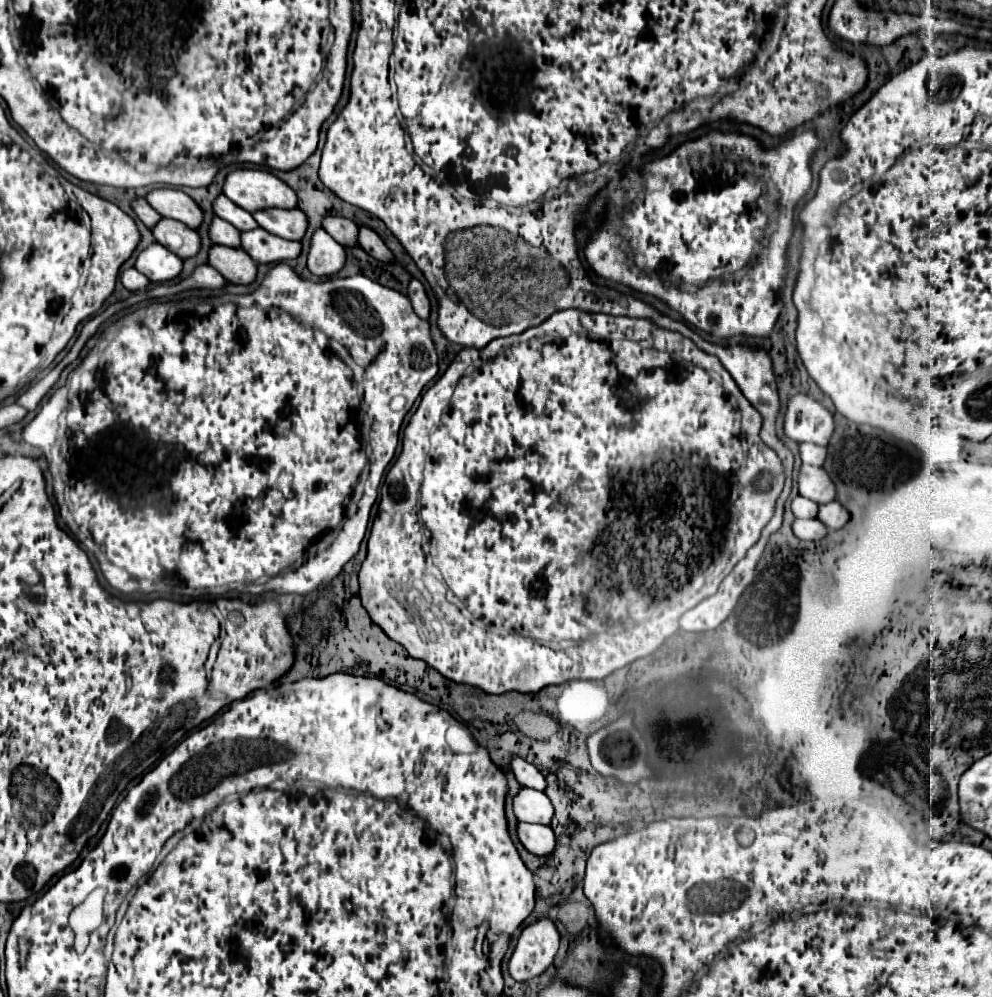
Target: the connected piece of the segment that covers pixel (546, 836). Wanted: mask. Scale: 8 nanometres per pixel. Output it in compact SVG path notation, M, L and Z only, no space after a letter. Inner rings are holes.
M520 821L516 825L516 833L520 843L534 855L548 855L552 853L556 845L556 837L548 825L536 825L536 823L524 823Z

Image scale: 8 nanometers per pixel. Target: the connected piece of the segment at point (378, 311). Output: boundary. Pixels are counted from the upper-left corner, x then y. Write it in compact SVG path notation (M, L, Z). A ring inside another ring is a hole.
M278 263L266 273L262 285L248 295L225 293L210 299L190 297L180 301L152 301L138 307L134 313L128 313L122 319L109 324L97 337L94 348L68 375L66 385L57 388L49 400L42 405L38 415L22 429L22 439L41 449L48 463L53 460L58 461L60 469L68 475L64 501L70 513L74 515L74 521L78 523L80 531L86 535L92 535L92 541L110 559L108 561L100 551L94 553L100 563L102 575L120 593L132 595L138 591L140 593L164 591L170 595L184 595L197 599L197 596L205 595L205 592L207 596L218 597L228 591L239 595L262 595L272 591L278 595L292 593L292 595L304 597L328 585L342 571L342 567L358 553L366 533L370 509L378 495L382 473L386 465L392 461L398 447L400 425L406 413L410 411L410 407L414 405L414 401L418 399L418 395L422 393L422 389L436 377L436 373L438 373L438 357L436 357L434 343L430 339L430 325L428 321L420 319L412 311L412 305L406 295L394 289L388 289L364 275L352 275L346 279L330 277L326 281L310 281L298 275L288 263ZM363 378L366 379L364 398L362 382L360 382ZM292 389L296 389L296 433L292 433ZM362 441L370 443L372 447L368 479L366 479L364 495L358 503L358 511L352 517L344 519L346 507L354 497L356 485L360 483L360 473L364 471L368 463L368 453ZM138 455L144 455L144 459L148 455L148 461L126 461L130 457L136 459ZM336 527L340 527L340 531L336 539L332 541L332 545L324 551L312 553L312 545L316 543L316 537L320 537L320 533L334 531ZM120 567L126 569L136 579L132 579Z

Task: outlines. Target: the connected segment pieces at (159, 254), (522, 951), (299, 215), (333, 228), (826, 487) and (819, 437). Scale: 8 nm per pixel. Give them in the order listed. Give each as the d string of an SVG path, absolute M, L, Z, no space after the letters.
M152 243L152 245L148 245L146 249L140 251L134 267L140 273L144 273L150 281L164 283L164 281L174 279L180 273L182 259L176 257L166 247L158 245L158 243Z
M540 919L522 929L514 953L508 961L508 973L514 981L528 981L540 975L558 951L560 935L550 919Z
M270 207L270 209L254 211L252 217L256 219L256 223L262 229L266 229L272 235L278 235L282 239L300 241L304 237L304 233L306 233L306 215L300 209Z
M340 215L322 217L322 227L340 243L340 245L356 245L358 243L358 225Z
M804 463L798 473L798 493L810 501L816 501L818 505L828 503L836 497L834 485L830 477L824 473L824 468Z
M806 393L792 395L784 413L784 435L794 441L828 445L834 431L832 415Z

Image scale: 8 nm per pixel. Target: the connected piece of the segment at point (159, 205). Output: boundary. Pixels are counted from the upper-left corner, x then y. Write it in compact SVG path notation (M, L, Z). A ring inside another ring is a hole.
M174 187L152 189L152 191L146 193L144 199L162 217L170 217L170 219L182 221L182 223L186 223L192 229L196 229L202 223L202 211L200 211L200 207L182 189L174 189Z

